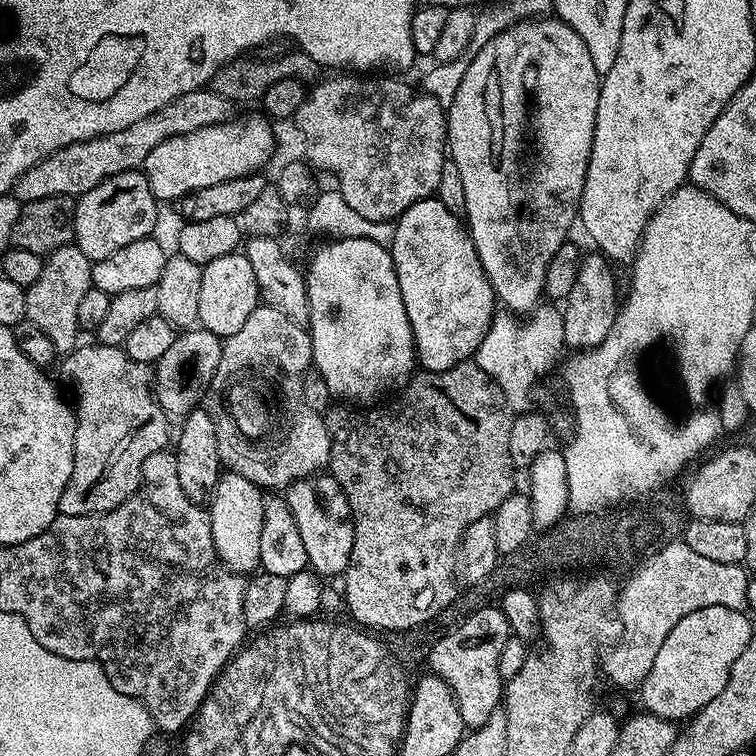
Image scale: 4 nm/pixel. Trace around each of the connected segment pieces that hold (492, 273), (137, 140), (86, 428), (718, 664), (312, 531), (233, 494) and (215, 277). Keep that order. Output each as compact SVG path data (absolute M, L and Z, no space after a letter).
M524 18L502 30L470 62L466 74L462 74L462 82L446 108L448 117L447 151L450 158L458 166L458 174L462 174L462 190L466 193L466 227L468 235L474 242L474 250L478 250L478 258L482 262L482 270L486 270L486 278L490 278L490 286L494 290L497 301L508 312L528 314L541 303L546 282L546 266L550 266L550 258L569 239L568 231L578 220L580 199L584 193L586 170L592 153L596 115L598 114L598 98L600 97L600 81L602 73L594 70L594 61L590 58L590 50L586 50L586 42L566 26L558 18Z
M205 86L190 94L182 94L174 98L174 102L162 106L160 112L142 118L142 122L134 122L134 126L126 130L118 130L114 134L105 136L95 136L86 142L74 142L50 154L42 162L30 166L30 170L26 170L22 178L18 178L14 195L21 202L51 196L79 198L82 194L86 194L86 190L94 190L98 182L114 174L143 169L146 154L150 154L154 146L175 136L202 130L202 126L218 126L222 122L233 119L232 111L234 111L232 101L222 98L222 94L213 92L211 87Z
M91 342L83 348L77 346L63 357L64 376L72 380L76 391L74 411L76 433L74 434L74 470L70 482L60 499L61 516L89 516L109 512L126 498L134 495L142 480L124 461L128 444L124 439L135 428L148 428L148 452L165 451L168 440L169 413L156 399L154 372L142 362L134 362L115 344Z
M706 606L686 614L654 657L654 666L638 689L643 707L653 716L664 720L684 722L706 707L726 686L734 662L746 650L754 628L747 611L730 610L726 606Z
M331 474L307 476L288 485L286 499L294 514L298 534L302 534L302 546L306 546L311 571L324 578L344 573L354 546L354 530L350 502L346 502L342 486L338 486Z
M225 471L210 498L214 546L220 561L237 574L252 574L260 568L260 535L264 525L265 493L250 478Z
M240 250L222 254L222 258L214 258L214 262L203 265L201 293L198 298L199 327L221 338L238 334L246 318L250 318L261 303L258 281L254 278L250 259Z

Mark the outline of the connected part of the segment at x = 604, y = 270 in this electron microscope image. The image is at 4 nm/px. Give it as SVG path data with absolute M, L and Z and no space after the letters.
M599 251L585 255L580 262L578 278L574 290L570 290L567 300L563 301L562 311L565 322L565 342L569 349L587 350L596 348L610 334L616 321L618 296L616 300L616 278L612 274L613 265L607 256Z

